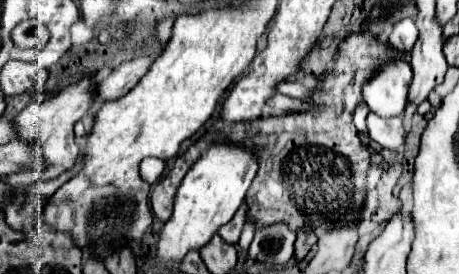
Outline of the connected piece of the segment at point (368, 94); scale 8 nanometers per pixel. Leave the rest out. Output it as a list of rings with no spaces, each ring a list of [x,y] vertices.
[[[389,64],[385,72],[373,76],[363,88],[363,98],[369,110],[381,118],[395,118],[405,112],[407,92],[411,84],[409,64]]]

